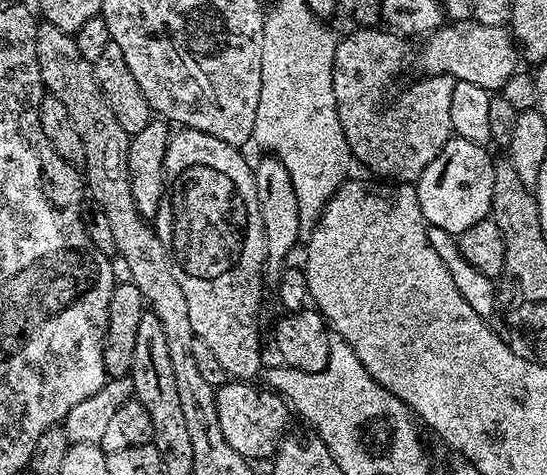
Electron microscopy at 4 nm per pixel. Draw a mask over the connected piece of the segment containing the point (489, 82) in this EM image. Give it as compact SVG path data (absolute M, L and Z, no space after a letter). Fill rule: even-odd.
M469 20L446 23L425 36L420 51L421 72L429 76L449 76L491 91L497 90L514 72L511 66L506 67L518 52L513 30L498 23ZM465 55L467 61L463 61Z

